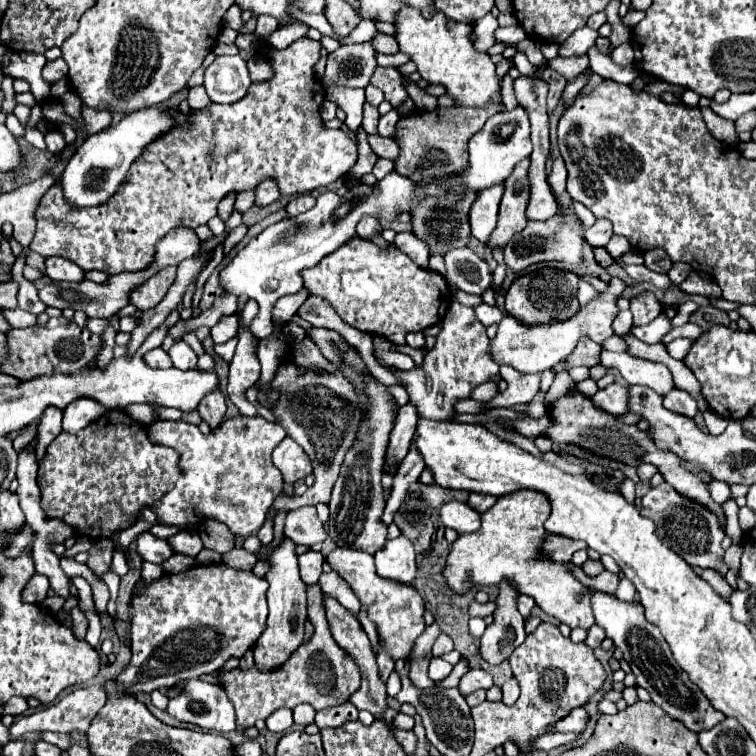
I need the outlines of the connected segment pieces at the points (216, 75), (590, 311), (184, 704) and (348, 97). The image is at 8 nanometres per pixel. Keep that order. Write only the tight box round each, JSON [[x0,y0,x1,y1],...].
[[204,55,250,103],[488,279,626,373],[168,679,236,733],[326,87,366,131]]

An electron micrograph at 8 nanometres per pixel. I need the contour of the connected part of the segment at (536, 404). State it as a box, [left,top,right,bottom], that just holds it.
[526,393,546,417]

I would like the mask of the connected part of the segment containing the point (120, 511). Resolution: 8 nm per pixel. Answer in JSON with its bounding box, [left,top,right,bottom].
[38,409,180,539]

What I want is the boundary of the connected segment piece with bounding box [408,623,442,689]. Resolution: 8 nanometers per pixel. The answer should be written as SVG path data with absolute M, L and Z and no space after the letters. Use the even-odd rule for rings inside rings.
M432 623L430 627L426 627L426 631L418 637L414 649L412 649L412 657L410 657L410 681L420 687L420 689L428 689L434 687L434 681L428 677L428 661L432 657L432 645L438 639L438 635L442 633L438 623Z

